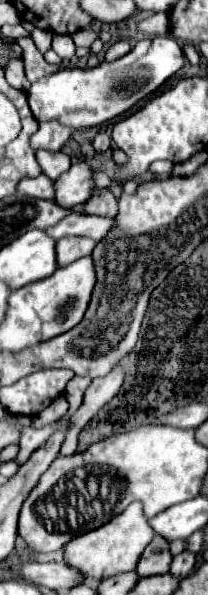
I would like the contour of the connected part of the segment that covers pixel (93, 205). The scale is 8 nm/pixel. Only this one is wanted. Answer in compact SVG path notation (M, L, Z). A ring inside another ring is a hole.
M96 187L88 201L82 203L82 211L88 215L100 215L100 217L114 217L118 213L118 201L112 195L110 189Z

